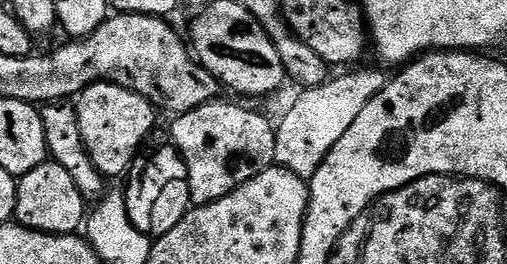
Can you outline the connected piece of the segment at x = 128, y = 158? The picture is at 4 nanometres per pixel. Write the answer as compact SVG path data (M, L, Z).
M90 84L84 92L79 93L74 109L81 126L81 138L85 142L87 152L91 155L91 161L97 166L97 170L107 178L123 176L136 163L135 155L138 154L143 139L150 134L151 127L155 124L156 109L151 101L133 90L122 88L119 84Z

